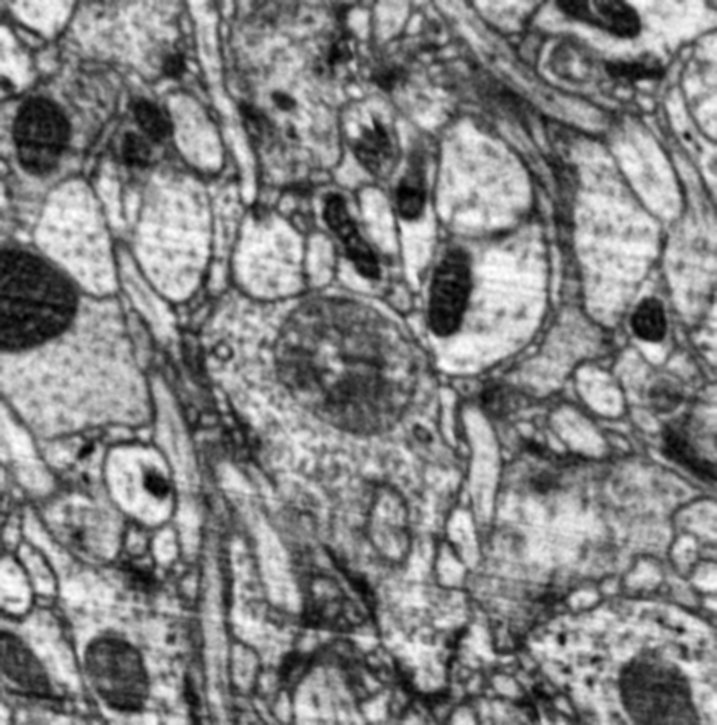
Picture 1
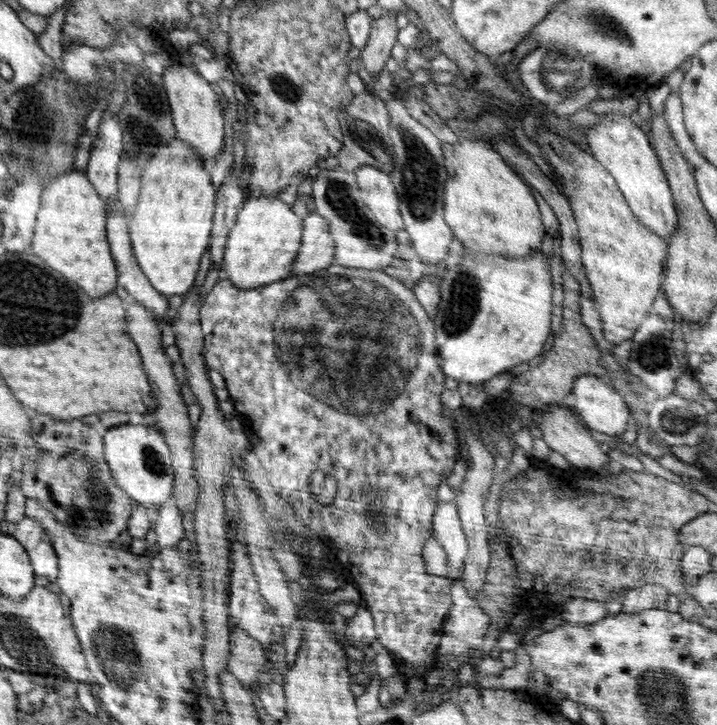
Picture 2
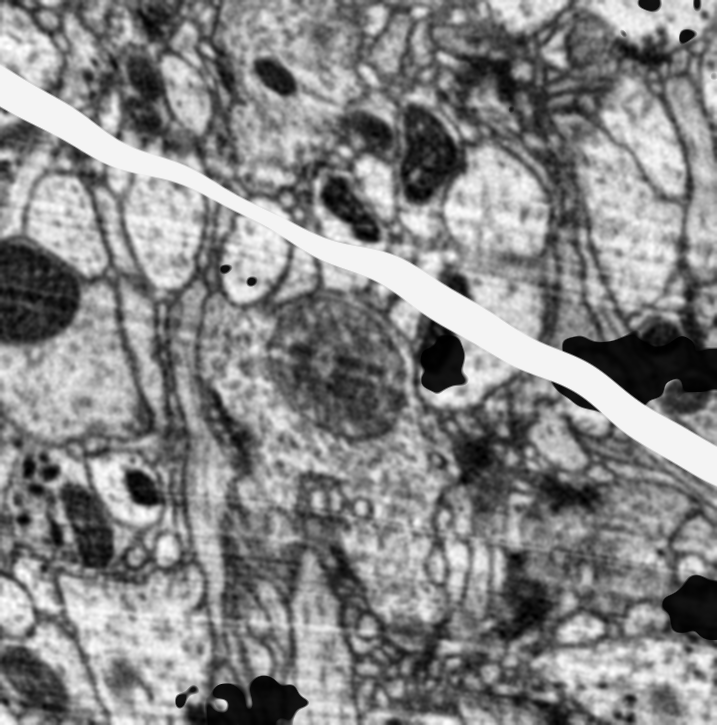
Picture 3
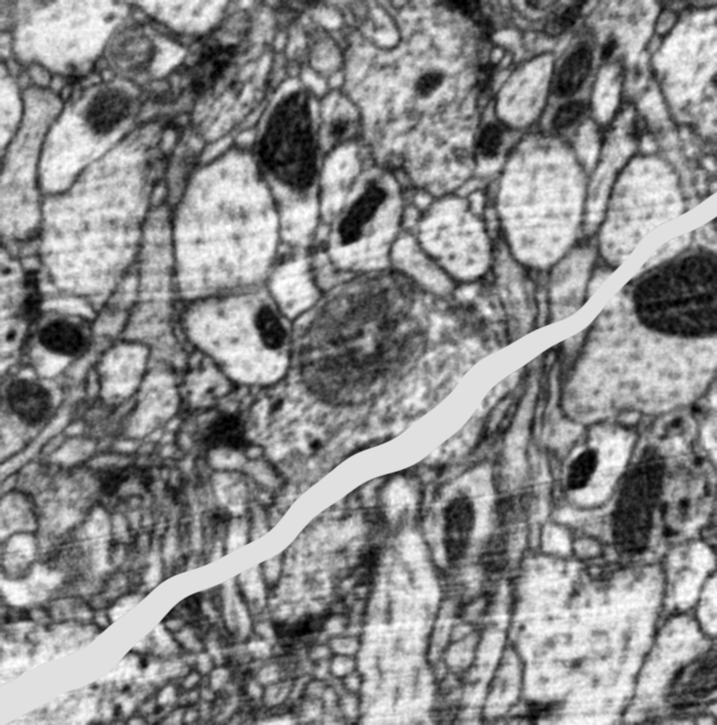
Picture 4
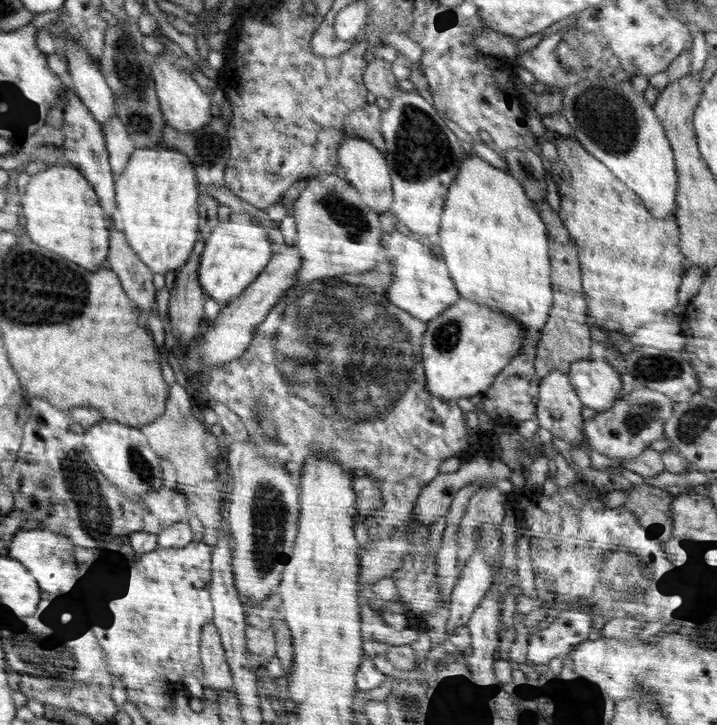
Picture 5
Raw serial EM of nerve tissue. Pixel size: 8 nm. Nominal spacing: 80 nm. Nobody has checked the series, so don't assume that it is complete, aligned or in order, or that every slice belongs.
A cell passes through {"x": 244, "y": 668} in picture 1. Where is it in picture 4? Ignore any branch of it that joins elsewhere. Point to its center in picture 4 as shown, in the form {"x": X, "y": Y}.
{"x": 458, "y": 657}

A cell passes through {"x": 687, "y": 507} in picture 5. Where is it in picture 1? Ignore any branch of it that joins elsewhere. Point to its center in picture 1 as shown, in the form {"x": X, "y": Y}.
{"x": 705, "y": 519}

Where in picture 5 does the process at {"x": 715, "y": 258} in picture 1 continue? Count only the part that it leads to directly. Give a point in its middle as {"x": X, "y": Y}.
{"x": 707, "y": 234}

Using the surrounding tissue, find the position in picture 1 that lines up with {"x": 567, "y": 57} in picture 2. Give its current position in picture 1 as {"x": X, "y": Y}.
{"x": 576, "y": 42}

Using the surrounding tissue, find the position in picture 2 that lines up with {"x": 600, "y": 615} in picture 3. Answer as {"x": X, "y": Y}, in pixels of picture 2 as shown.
{"x": 599, "y": 605}

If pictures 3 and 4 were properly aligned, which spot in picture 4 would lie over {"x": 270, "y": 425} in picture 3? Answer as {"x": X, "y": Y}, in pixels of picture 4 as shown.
{"x": 431, "y": 395}

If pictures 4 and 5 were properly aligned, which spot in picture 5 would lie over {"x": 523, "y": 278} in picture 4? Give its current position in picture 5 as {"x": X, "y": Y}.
{"x": 177, "y": 292}

